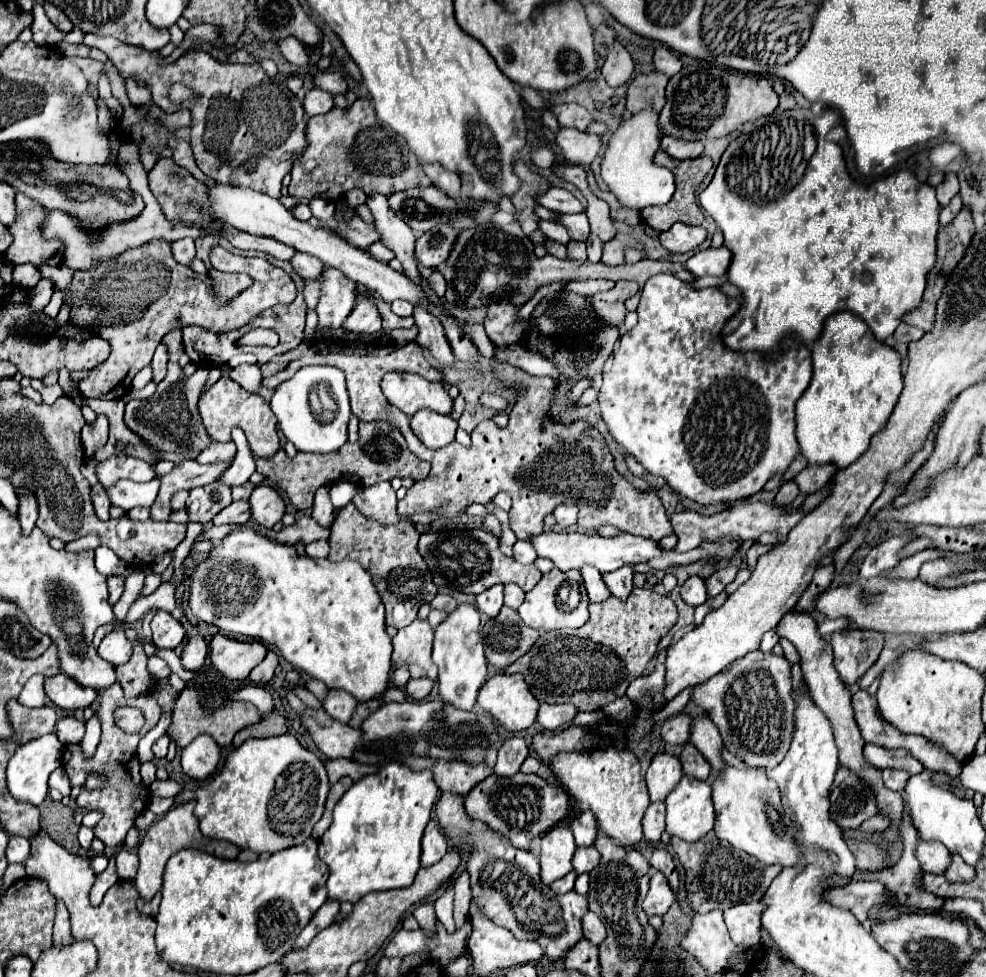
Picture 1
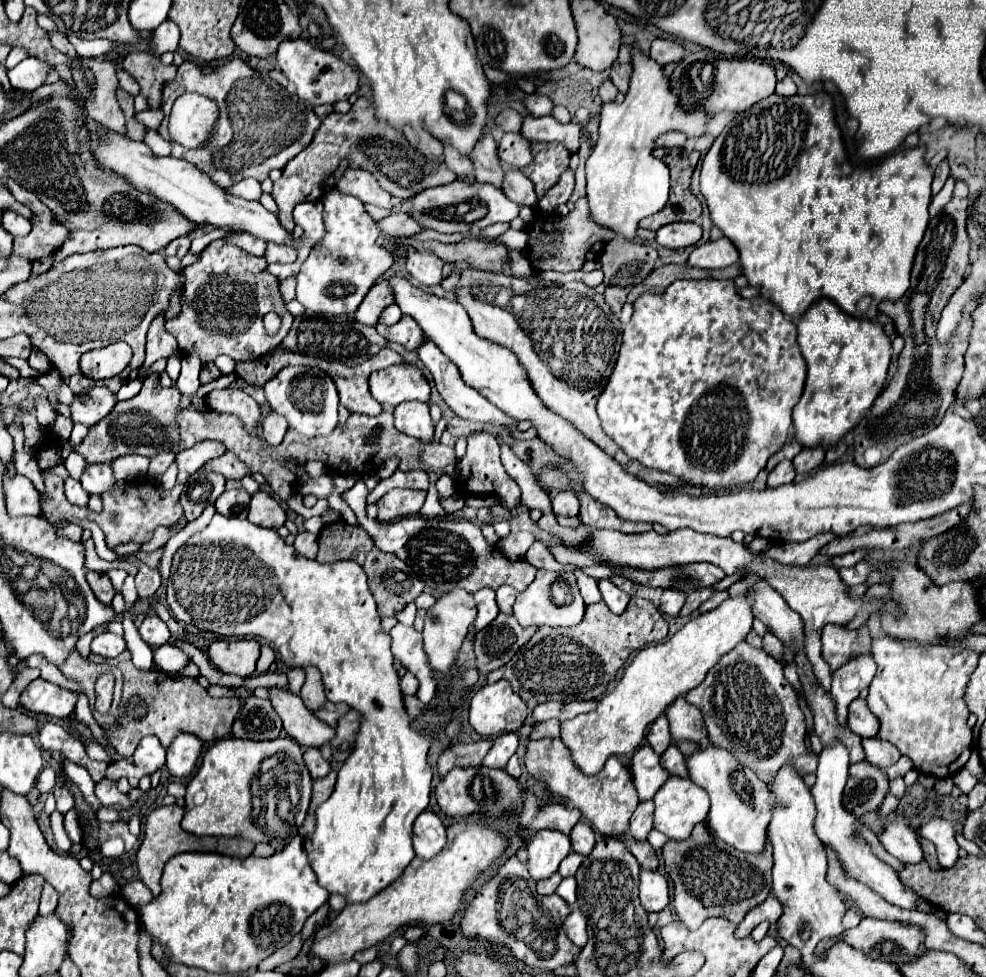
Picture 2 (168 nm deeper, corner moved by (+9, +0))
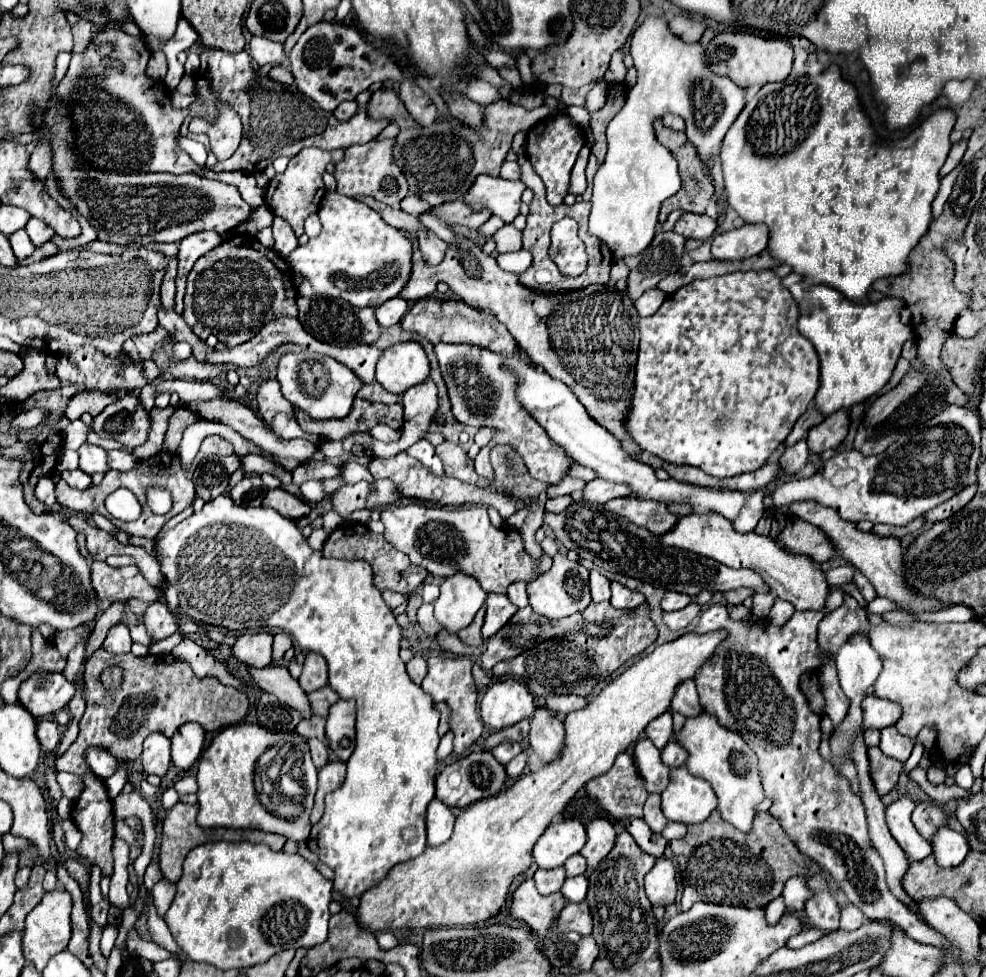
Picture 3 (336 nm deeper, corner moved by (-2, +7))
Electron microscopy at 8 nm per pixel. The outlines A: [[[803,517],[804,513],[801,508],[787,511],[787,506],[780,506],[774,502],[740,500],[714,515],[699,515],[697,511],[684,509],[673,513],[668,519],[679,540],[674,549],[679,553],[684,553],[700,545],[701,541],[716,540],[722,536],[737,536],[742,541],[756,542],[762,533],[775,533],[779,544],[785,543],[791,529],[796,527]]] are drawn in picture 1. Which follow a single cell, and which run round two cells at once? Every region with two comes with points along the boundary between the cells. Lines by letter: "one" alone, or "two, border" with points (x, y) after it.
A: one

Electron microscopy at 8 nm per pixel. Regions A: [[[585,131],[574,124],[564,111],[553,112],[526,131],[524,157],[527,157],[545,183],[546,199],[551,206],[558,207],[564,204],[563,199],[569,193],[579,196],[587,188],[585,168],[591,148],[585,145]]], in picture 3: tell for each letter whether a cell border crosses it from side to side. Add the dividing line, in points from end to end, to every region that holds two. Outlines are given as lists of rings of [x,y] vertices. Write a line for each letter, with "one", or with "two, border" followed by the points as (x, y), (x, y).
A: two, border (584, 144), (572, 165), (569, 178), (570, 192)

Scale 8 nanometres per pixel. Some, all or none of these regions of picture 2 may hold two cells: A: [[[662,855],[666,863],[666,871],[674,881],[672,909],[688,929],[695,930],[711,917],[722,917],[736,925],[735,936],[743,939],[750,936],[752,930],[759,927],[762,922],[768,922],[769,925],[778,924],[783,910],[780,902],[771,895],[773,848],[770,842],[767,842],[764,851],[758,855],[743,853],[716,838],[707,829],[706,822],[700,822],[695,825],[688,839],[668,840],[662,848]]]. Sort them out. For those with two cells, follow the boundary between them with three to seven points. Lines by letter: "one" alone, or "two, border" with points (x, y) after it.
A: two, border (770, 894), (753, 906), (736, 924)

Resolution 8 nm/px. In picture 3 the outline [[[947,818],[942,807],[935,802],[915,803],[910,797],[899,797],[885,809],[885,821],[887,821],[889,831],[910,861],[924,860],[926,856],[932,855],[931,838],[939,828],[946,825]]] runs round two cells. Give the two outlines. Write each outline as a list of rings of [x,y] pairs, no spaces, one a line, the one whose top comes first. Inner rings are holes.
[[[899,797],[886,806],[885,821],[897,844],[901,846],[910,861],[924,860],[932,855],[931,843],[925,840],[912,822],[912,813],[916,803],[910,797]]]
[[[932,801],[916,803],[916,808],[912,813],[913,825],[922,838],[927,841],[931,841],[937,830],[946,825],[947,818],[948,816],[942,810],[942,807]]]

